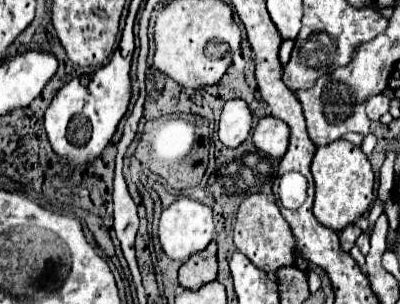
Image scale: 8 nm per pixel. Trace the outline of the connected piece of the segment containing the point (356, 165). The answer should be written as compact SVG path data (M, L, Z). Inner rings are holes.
M337 139L331 145L319 147L311 163L311 173L315 179L313 213L321 225L333 231L343 231L371 209L375 201L375 175L369 159L357 145L345 139Z

